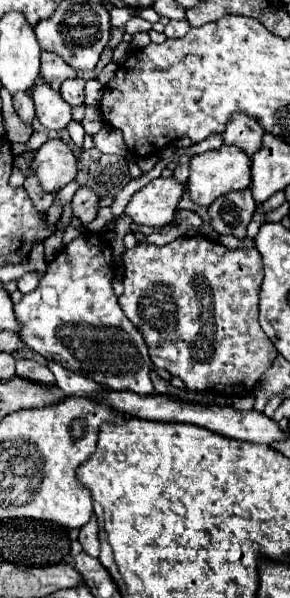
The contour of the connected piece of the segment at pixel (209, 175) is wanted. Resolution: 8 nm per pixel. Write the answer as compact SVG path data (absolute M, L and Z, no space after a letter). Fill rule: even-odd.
M220 145L220 149L212 149L206 153L200 153L192 157L190 161L190 199L198 205L212 205L220 195L226 195L230 191L242 191L248 189L252 183L252 173L250 173L250 157L240 151L240 147L234 145Z

